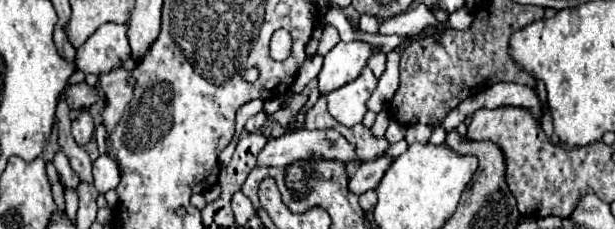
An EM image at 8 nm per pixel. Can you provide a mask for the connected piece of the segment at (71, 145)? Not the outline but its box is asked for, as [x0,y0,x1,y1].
[55,93,93,181]

